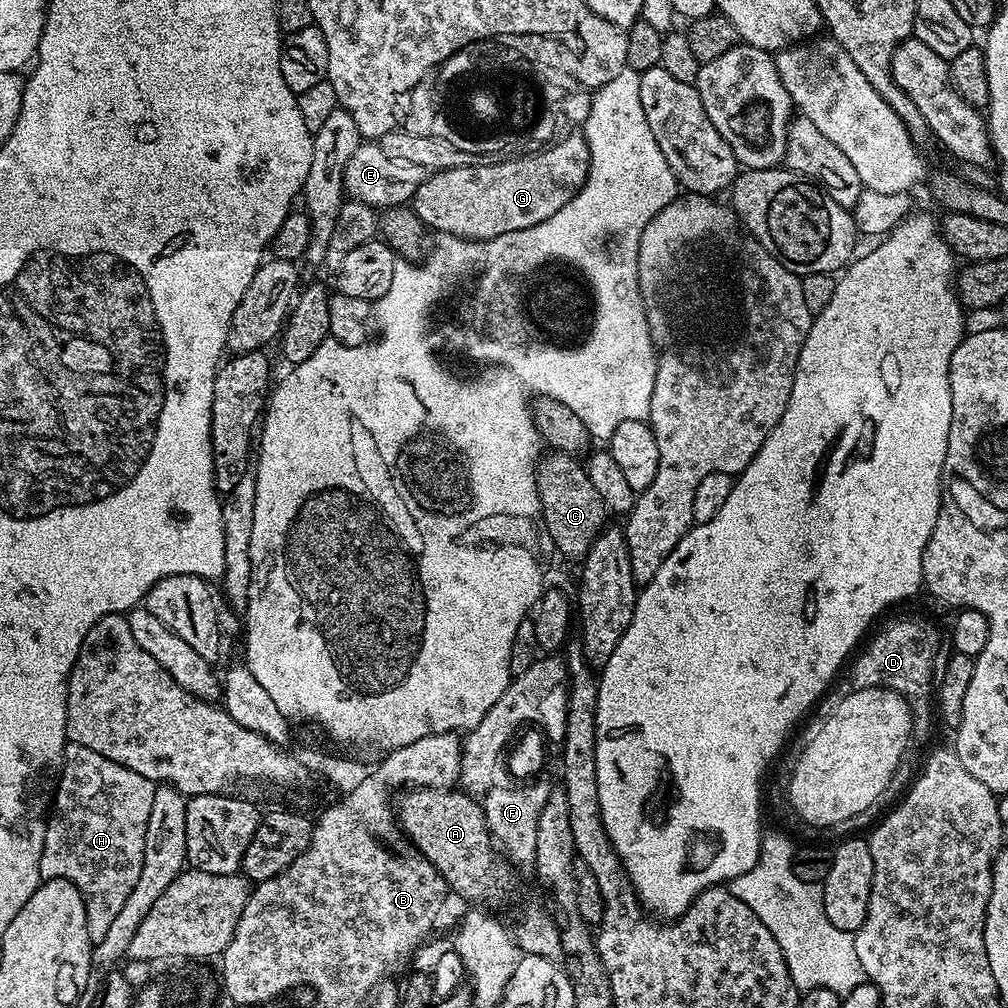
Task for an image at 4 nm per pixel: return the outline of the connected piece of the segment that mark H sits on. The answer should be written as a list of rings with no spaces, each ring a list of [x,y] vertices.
[[[71,742],[64,745],[64,759],[58,771],[60,781],[56,784],[56,801],[52,804],[52,813],[46,816],[40,878],[41,881],[69,880],[78,886],[86,906],[88,933],[95,942],[106,938],[110,922],[114,922],[124,900],[130,898],[130,890],[134,890],[138,874],[142,874],[144,831],[146,822],[150,822],[150,805],[154,802],[157,785],[142,778],[142,774],[134,774],[134,770],[126,770],[126,766],[118,766],[118,762],[110,762],[110,758],[102,758],[102,754]]]

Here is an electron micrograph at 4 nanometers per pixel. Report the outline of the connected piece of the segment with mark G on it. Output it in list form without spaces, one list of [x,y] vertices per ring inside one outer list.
[[[557,142],[526,157],[514,158],[513,161],[496,164],[468,162],[463,168],[431,173],[426,182],[418,186],[414,198],[410,201],[410,207],[429,229],[434,228],[437,233],[446,232],[468,240],[494,239],[510,231],[538,226],[538,222],[546,222],[546,218],[558,214],[558,210],[562,210],[562,206],[570,202],[570,198],[579,192],[588,177],[589,157],[579,156],[578,153],[571,152],[563,146],[563,143]]]

